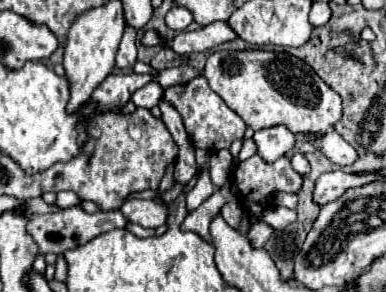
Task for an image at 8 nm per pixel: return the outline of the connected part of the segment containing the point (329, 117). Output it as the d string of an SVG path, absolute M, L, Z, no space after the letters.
M219 50L207 58L203 76L211 90L217 92L253 130L285 124L293 134L321 136L341 116L339 94L331 92L303 60L287 52Z

